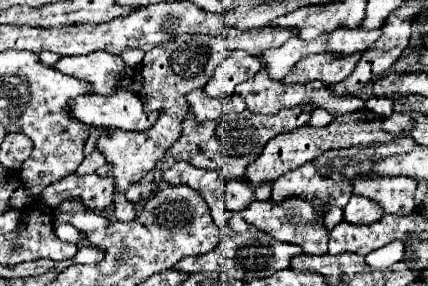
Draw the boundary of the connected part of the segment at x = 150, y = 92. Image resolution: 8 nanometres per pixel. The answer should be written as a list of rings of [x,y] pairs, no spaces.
[[[260,27],[252,31],[236,31],[230,29],[226,37],[208,37],[208,35],[180,35],[172,43],[166,43],[164,47],[154,47],[144,55],[142,61],[142,89],[140,99],[144,103],[144,111],[160,111],[158,121],[146,129],[146,131],[124,131],[122,129],[108,129],[102,133],[96,141],[98,151],[106,157],[106,163],[112,165],[112,169],[106,173],[106,177],[112,177],[116,181],[116,191],[124,193],[132,183],[140,181],[160,159],[164,159],[164,153],[168,147],[182,135],[182,121],[188,113],[188,101],[186,95],[192,89],[202,89],[206,81],[212,77],[214,69],[226,59],[226,53],[242,49],[244,53],[258,57],[266,49],[274,49],[284,45],[296,31],[292,29],[272,29],[272,27]]]

